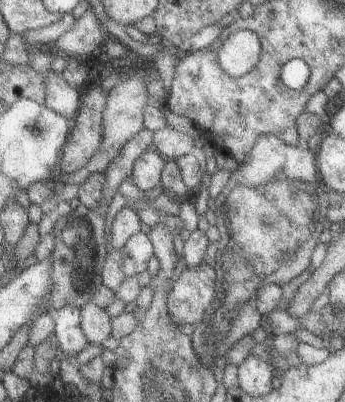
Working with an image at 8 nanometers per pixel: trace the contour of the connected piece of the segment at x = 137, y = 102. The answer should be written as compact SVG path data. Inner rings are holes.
M136 68L136 71L128 79L117 80L110 91L108 91L101 113L102 137L100 137L96 153L80 169L73 171L70 175L57 172L53 174L53 179L61 181L63 185L70 185L71 187L79 186L91 173L103 172L108 163L120 153L122 145L134 133L138 133L143 128L142 109L150 102L150 99L146 87L144 87L144 73L142 73L142 70L145 69Z

